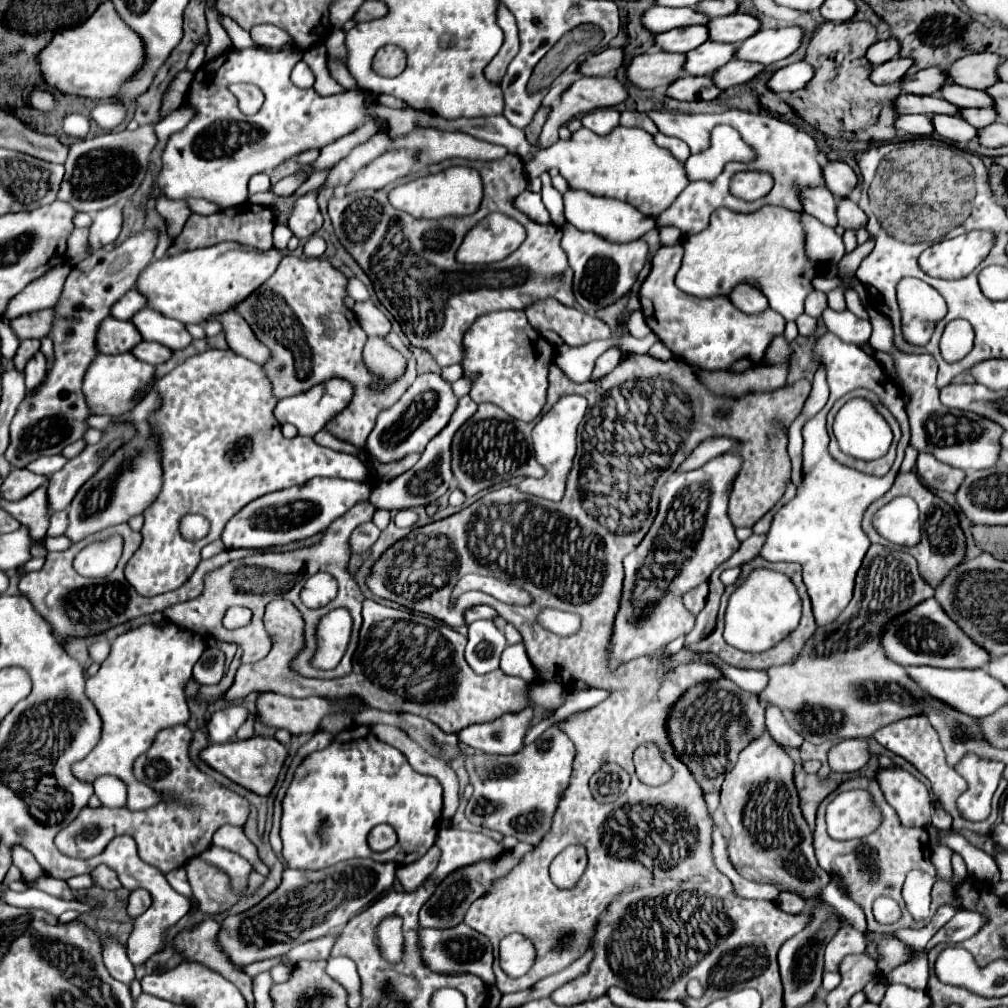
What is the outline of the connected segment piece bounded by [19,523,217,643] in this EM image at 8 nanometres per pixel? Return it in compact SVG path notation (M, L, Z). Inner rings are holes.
M127 523L123 525L117 525L117 527L109 527L107 529L109 535L111 533L121 533L123 539L125 539L125 549L119 563L117 563L117 569L109 575L109 577L103 577L103 579L87 579L87 577L81 577L77 575L77 571L73 569L73 559L75 555L91 543L89 537L85 537L83 541L79 543L73 543L69 549L65 551L57 551L57 553L47 553L47 561L43 565L43 569L39 571L33 571L33 573L25 573L19 581L19 591L33 603L33 607L51 623L53 627L53 635L57 637L59 643L63 643L63 639L67 637L87 637L87 635L93 635L93 633L101 633L105 629L111 629L113 625L119 625L119 623L125 623L129 619L135 619L135 617L141 617L141 615L149 615L149 613L155 613L155 611L163 611L165 607L169 605L175 605L175 603L181 603L181 601L189 601L193 597L197 597L201 591L203 591L203 575L217 569L217 563L215 559L207 559L207 561L201 561L197 571L189 577L187 583L181 585L181 589L177 591L167 591L165 595L157 595L157 597L143 597L143 595L137 595L137 591L133 591L133 587L129 587L127 579L123 577L123 567L125 563L129 561L129 557L137 551L137 547L141 545L141 535L135 533Z

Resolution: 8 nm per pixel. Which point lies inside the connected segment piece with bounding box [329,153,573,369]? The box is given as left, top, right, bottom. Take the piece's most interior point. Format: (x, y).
(412, 264)

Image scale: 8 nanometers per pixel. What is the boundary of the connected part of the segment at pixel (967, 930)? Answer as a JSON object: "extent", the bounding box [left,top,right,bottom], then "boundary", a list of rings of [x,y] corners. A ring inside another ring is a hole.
{"extent":[925,911,987,953],"boundary":[[[959,911],[951,921],[947,922],[947,925],[943,925],[937,931],[937,935],[927,943],[925,951],[929,953],[939,943],[957,945],[957,943],[973,937],[985,923],[987,923],[987,917],[983,917],[981,913],[975,913],[975,911]]]}

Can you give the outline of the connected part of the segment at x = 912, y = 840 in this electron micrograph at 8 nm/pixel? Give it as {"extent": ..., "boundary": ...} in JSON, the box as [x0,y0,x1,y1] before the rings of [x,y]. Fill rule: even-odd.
{"extent":[813,780,935,933],"boundary":[[[849,780],[840,784],[837,789],[819,803],[816,815],[816,827],[815,833],[813,833],[813,845],[815,845],[815,855],[817,855],[817,861],[819,865],[825,869],[825,871],[831,871],[831,873],[837,873],[845,879],[847,887],[849,887],[849,897],[856,903],[861,903],[861,907],[865,909],[865,915],[867,915],[867,927],[871,931],[889,933],[903,927],[909,929],[917,929],[917,927],[923,927],[927,921],[923,923],[917,923],[911,919],[911,915],[907,911],[904,900],[902,897],[902,887],[905,879],[905,875],[913,869],[921,869],[925,873],[931,873],[935,875],[935,867],[931,865],[931,847],[928,831],[925,830],[925,834],[921,831],[921,828],[907,828],[903,827],[899,823],[899,817],[897,813],[893,811],[893,807],[885,801],[883,797],[883,791],[881,791],[881,797],[873,797],[876,805],[880,808],[881,815],[883,815],[883,821],[881,825],[871,833],[869,837],[865,839],[851,839],[851,841],[835,841],[827,835],[825,813],[827,803],[834,799],[841,789],[849,789]],[[877,897],[891,897],[895,899],[902,911],[900,919],[895,922],[891,928],[888,925],[877,923],[873,919],[873,901]]]}

